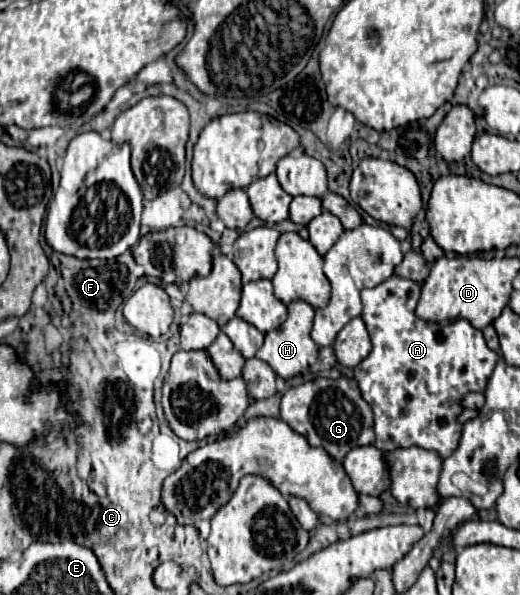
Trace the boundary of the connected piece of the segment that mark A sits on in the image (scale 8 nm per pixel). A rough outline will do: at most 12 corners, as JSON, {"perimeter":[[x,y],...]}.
{"perimeter":[[421,285],[363,289],[355,367],[375,447],[449,457],[461,399],[499,361],[469,321],[415,315]]}

